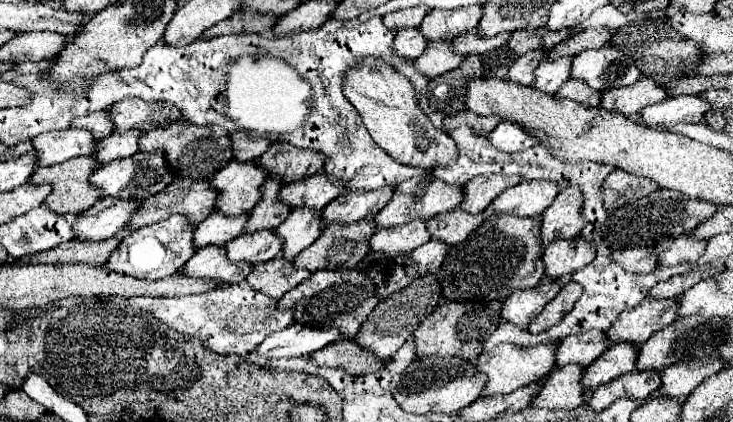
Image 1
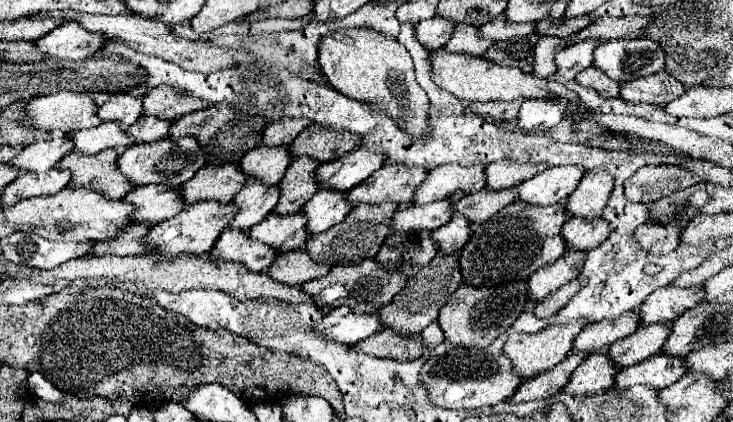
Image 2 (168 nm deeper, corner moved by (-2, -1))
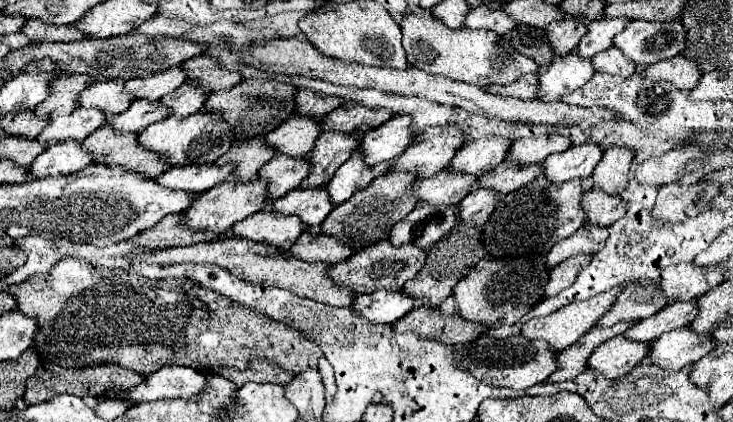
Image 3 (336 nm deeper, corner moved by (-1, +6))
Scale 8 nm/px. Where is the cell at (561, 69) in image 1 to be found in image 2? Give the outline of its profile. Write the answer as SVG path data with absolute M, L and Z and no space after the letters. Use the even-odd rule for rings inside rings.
M588 38L582 42L576 42L568 48L564 48L562 52L556 54L556 66L558 66L558 74L564 76L566 80L574 80L578 72L582 72L584 68L592 66L592 54L596 50L596 46L600 44L600 40L596 38Z

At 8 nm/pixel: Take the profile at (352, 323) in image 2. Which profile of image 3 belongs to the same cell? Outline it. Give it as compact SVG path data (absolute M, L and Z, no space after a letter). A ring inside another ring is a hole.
M377 291L371 295L357 295L351 303L351 311L355 315L361 315L365 321L371 323L395 323L405 313L409 313L415 307L415 299L403 295L403 293L387 293Z

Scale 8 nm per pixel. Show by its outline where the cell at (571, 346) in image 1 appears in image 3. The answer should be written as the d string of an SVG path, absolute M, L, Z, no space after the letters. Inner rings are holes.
M629 283L617 297L615 305L595 323L595 327L611 327L619 321L641 321L667 305L659 283Z

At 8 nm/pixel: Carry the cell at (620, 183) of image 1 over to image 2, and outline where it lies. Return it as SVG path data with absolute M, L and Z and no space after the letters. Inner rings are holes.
M644 166L626 180L626 196L632 202L654 202L698 182L700 178L696 174L680 166Z

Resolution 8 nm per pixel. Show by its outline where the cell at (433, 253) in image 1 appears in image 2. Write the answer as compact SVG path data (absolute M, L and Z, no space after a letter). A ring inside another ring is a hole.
M454 216L448 224L436 228L432 232L432 238L436 240L436 244L442 252L458 252L470 240L470 234L472 234L470 226L472 224L470 224L468 218Z

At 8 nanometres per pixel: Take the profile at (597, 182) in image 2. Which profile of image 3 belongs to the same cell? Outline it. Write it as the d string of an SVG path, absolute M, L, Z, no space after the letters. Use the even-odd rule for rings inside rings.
M609 147L591 175L593 179L591 189L605 191L607 195L619 195L627 187L627 173L631 159L633 159L633 149Z

